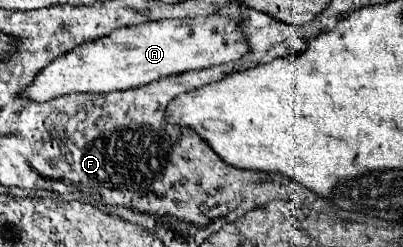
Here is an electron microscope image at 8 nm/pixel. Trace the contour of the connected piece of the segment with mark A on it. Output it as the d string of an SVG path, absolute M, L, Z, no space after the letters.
M198 16L126 26L102 38L84 42L52 60L20 92L20 98L42 104L66 94L108 94L116 90L130 90L164 76L182 74L188 70L202 70L238 60L246 50L248 48L242 40L236 18Z

